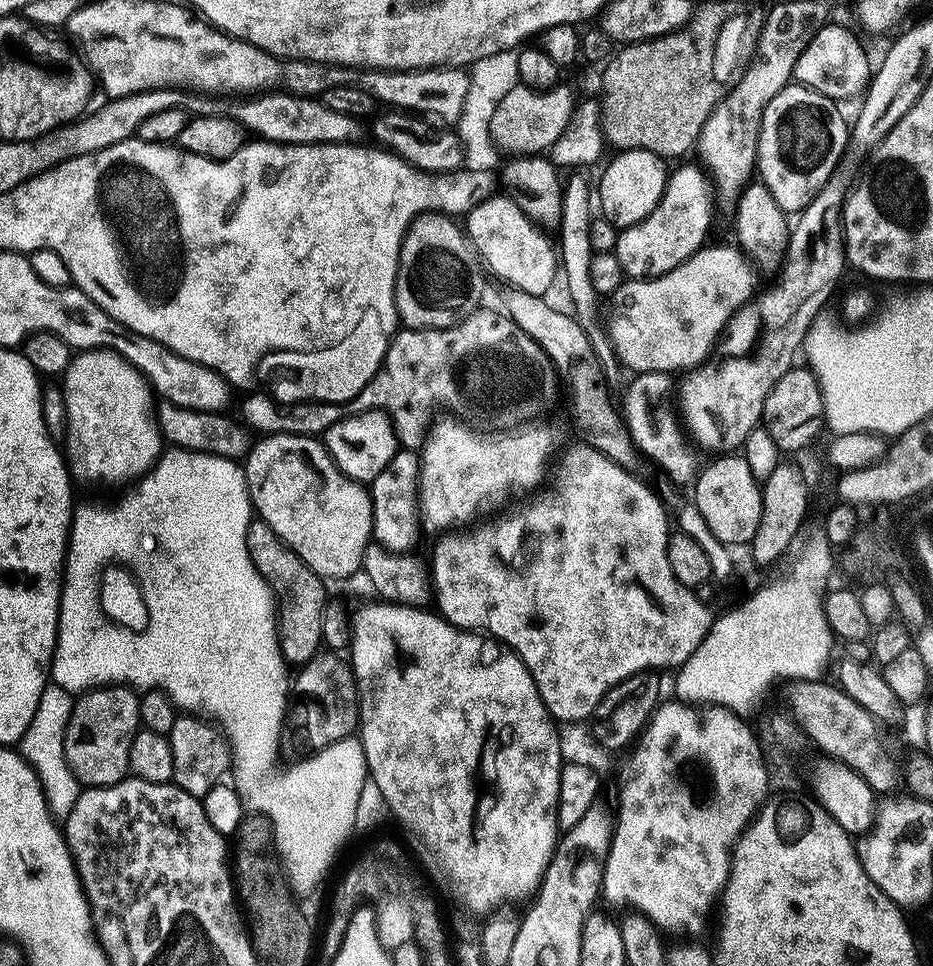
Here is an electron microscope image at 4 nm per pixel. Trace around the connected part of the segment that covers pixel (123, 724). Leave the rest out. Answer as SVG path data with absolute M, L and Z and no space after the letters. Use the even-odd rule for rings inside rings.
M101 686L77 695L64 731L64 753L81 785L105 788L125 779L130 742L140 727L140 698L131 687Z

